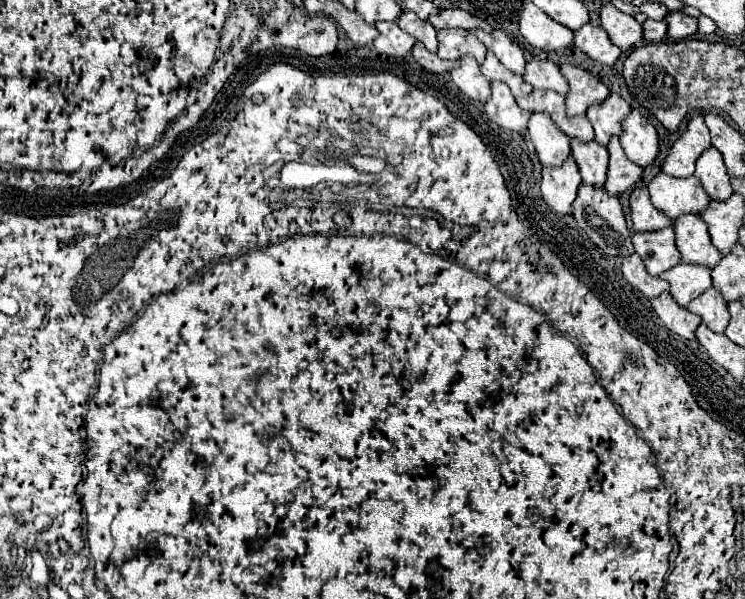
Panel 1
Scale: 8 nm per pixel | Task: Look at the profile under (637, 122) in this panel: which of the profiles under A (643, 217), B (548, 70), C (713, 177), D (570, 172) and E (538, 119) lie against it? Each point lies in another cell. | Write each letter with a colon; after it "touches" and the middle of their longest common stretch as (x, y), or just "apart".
A: apart
B: apart
C: apart
D: apart
E: apart

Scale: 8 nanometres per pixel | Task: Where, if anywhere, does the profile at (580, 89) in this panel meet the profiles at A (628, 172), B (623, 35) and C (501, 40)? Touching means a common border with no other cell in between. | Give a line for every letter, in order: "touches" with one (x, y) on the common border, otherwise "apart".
A: apart
B: apart
C: apart

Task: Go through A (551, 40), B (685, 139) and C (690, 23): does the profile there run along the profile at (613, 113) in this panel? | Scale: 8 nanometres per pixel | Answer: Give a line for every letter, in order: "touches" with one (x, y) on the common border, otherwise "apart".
A: apart
B: apart
C: apart

